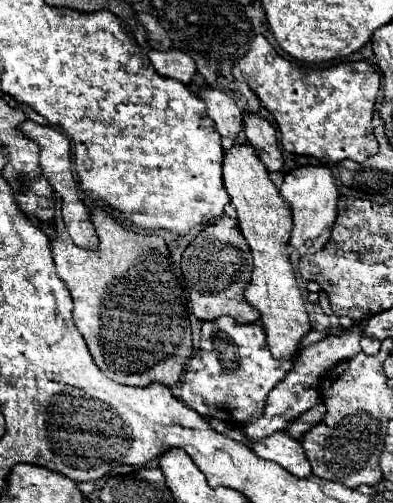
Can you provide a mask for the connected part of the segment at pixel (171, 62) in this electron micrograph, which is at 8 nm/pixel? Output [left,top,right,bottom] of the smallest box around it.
[149,48,197,84]

